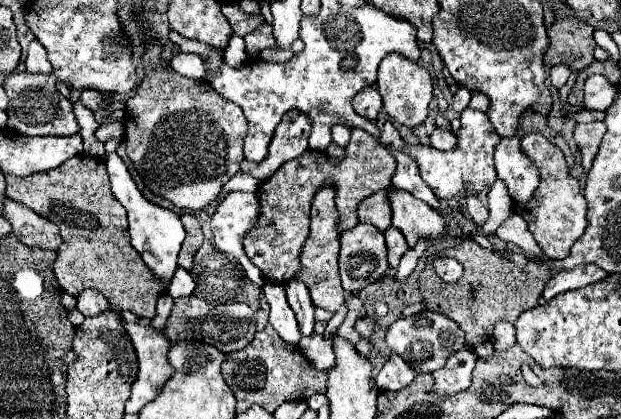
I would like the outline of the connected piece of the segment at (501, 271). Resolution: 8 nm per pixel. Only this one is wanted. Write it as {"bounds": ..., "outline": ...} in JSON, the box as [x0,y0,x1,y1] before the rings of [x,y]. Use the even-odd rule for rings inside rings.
{"bounds":[420,239,552,347],"outline":[[[464,239],[458,247],[444,251],[446,257],[452,257],[462,263],[464,273],[456,283],[444,283],[436,277],[436,271],[428,263],[420,275],[420,293],[426,309],[438,311],[454,319],[460,329],[466,333],[466,347],[478,347],[492,337],[492,329],[500,321],[516,323],[518,315],[526,309],[538,305],[546,281],[552,277],[552,271],[542,265],[538,259],[528,259],[524,267],[518,267],[514,261],[502,261],[496,253],[482,249],[476,241]]]}

